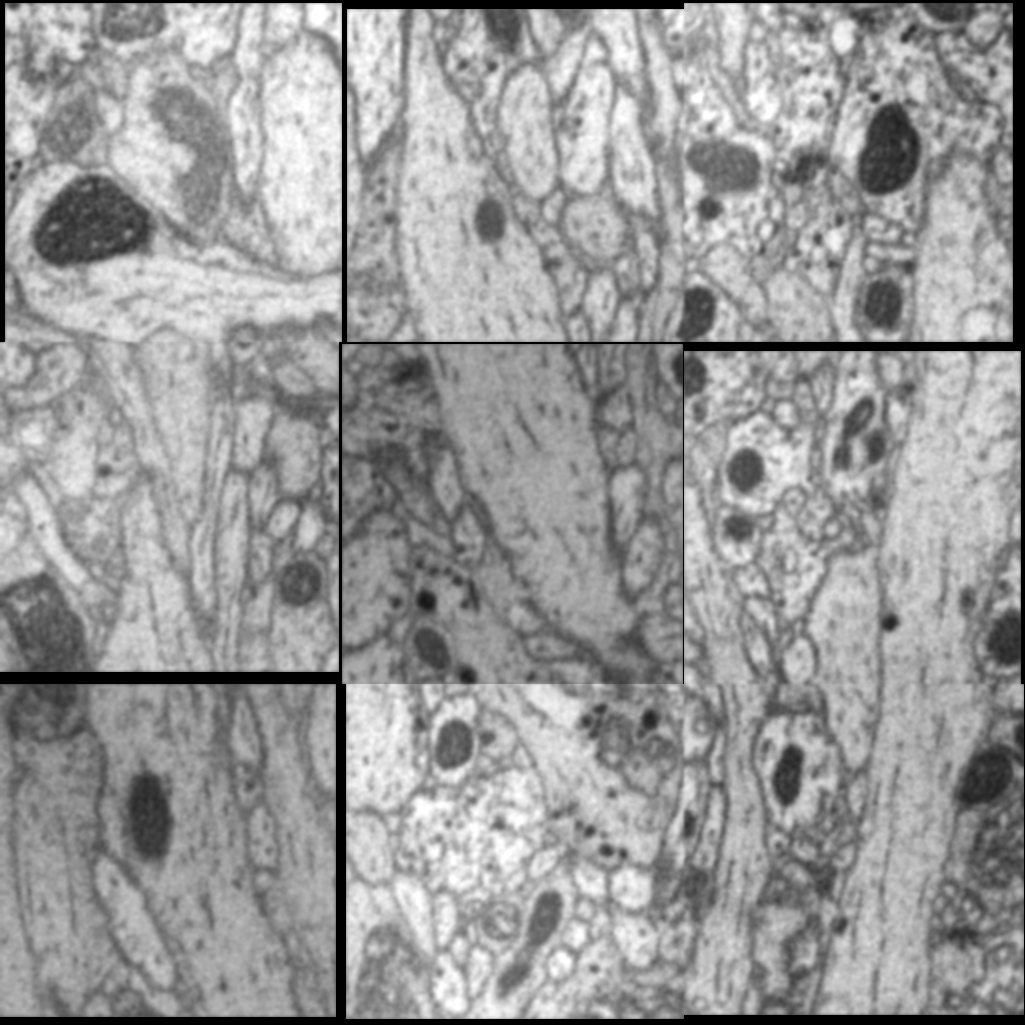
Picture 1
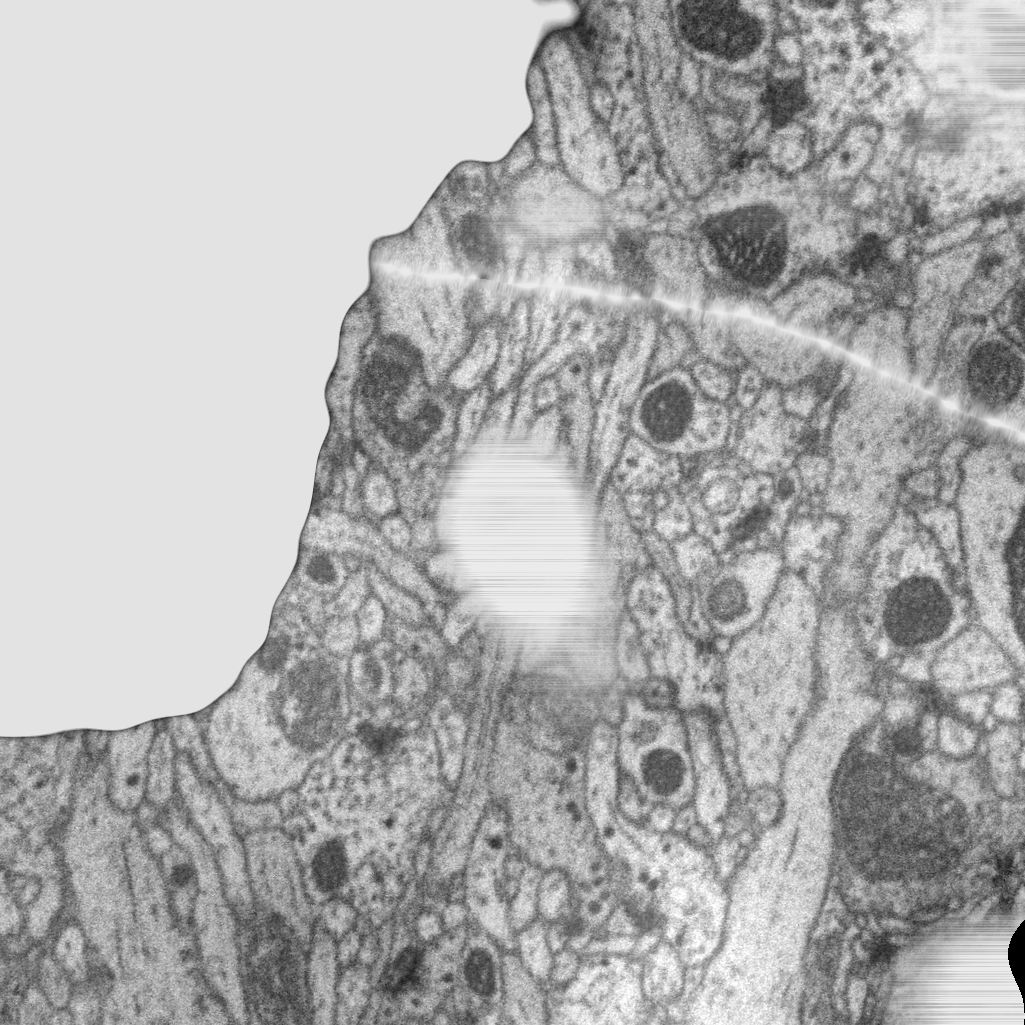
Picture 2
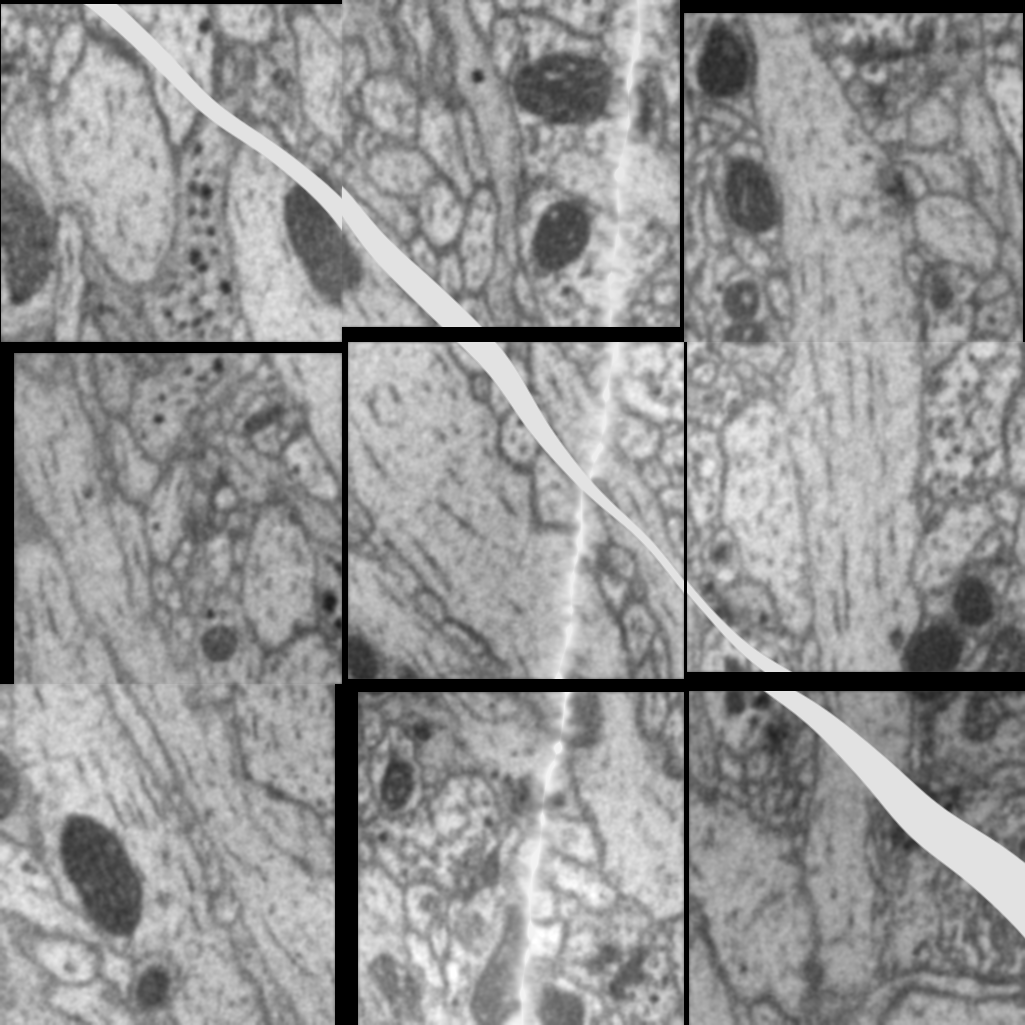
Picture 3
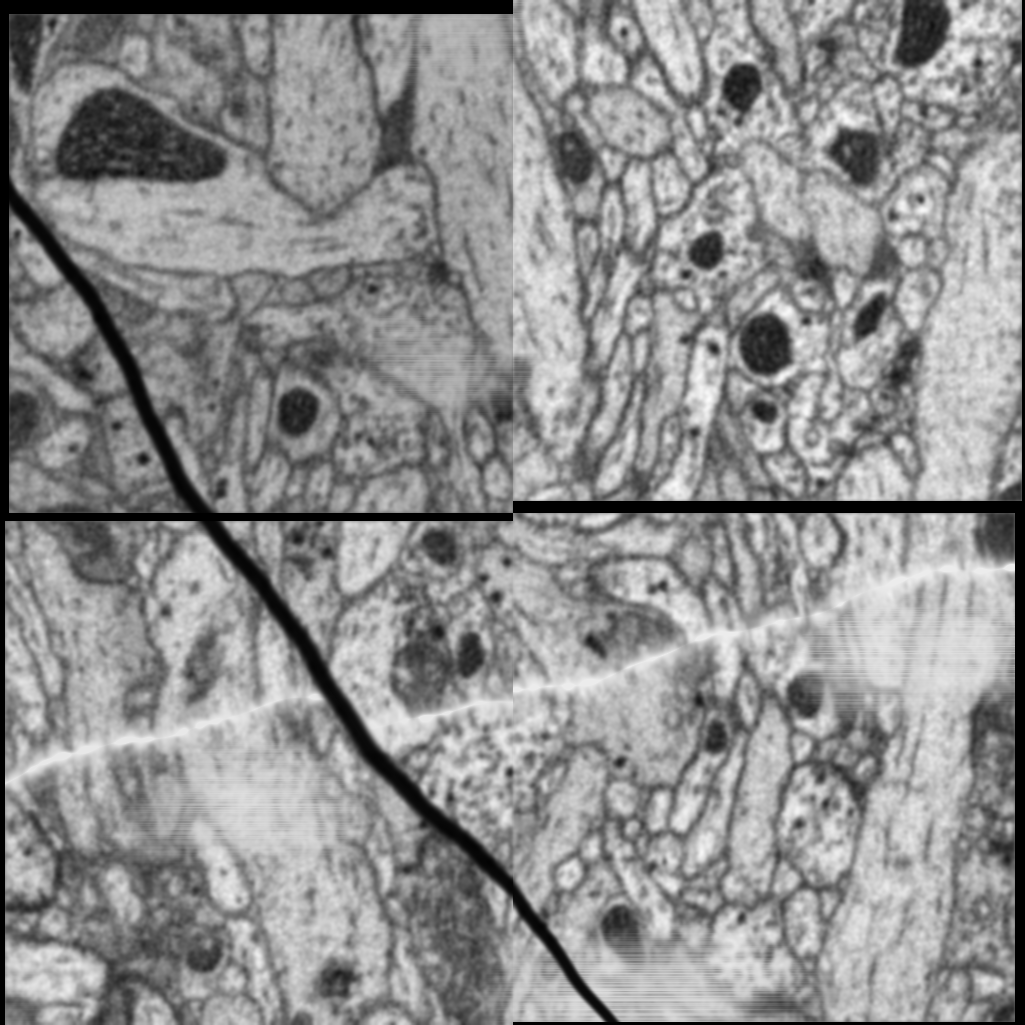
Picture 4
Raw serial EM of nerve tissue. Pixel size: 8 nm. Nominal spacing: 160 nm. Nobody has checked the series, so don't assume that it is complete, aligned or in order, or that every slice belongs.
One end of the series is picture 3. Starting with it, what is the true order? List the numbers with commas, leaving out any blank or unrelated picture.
3, 1, 4, 2

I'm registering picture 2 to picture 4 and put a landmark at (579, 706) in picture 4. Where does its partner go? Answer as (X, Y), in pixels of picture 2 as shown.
(459, 763)

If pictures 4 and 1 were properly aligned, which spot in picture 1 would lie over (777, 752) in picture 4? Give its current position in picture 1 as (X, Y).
(747, 846)

